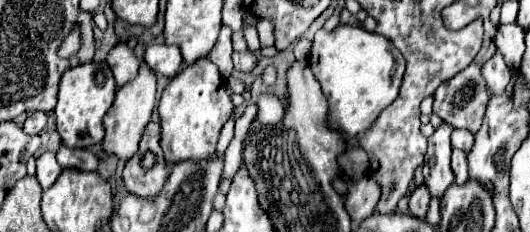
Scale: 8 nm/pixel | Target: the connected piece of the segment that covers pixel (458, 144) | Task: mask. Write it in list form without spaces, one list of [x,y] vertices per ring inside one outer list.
[[[456,129],[452,133],[452,147],[462,149],[462,151],[470,151],[474,147],[474,135],[468,129]]]

